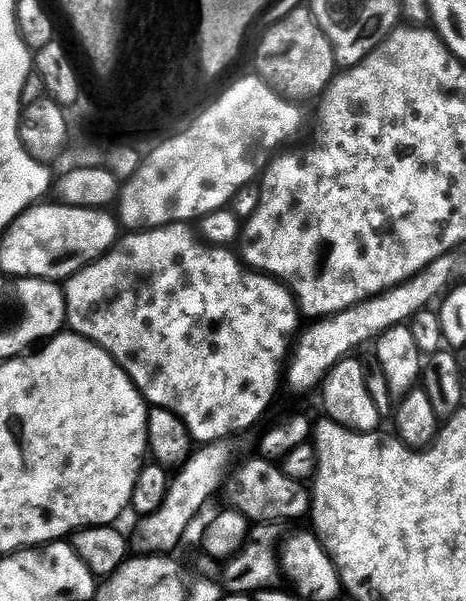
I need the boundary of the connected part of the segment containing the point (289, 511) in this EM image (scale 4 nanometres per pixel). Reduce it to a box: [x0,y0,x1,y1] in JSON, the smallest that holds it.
[223,456,309,523]

